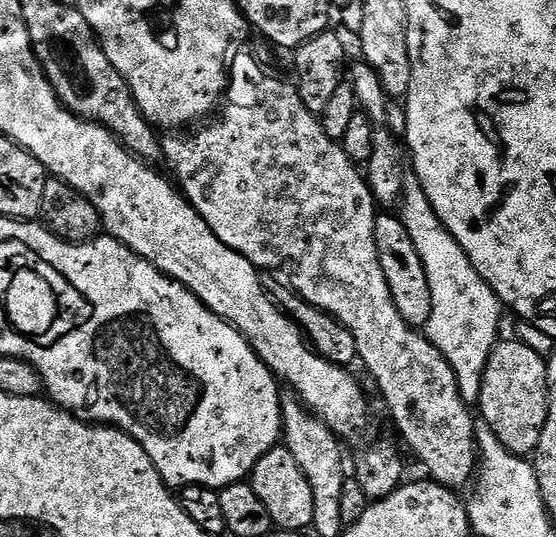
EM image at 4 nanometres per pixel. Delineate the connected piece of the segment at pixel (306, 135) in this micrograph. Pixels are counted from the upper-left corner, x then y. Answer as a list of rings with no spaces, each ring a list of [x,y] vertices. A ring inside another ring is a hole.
[[[234,56],[231,61],[231,72],[228,74],[227,96],[220,106],[218,121],[210,120],[210,125],[202,124],[198,133],[193,131],[181,131],[176,135],[169,135],[162,140],[161,151],[164,161],[166,160],[173,168],[172,176],[176,184],[184,193],[189,203],[195,207],[195,211],[215,231],[215,235],[227,247],[242,253],[252,265],[257,266],[261,271],[277,271],[282,269],[286,273],[288,284],[293,286],[294,291],[307,303],[319,307],[324,313],[330,313],[351,335],[355,335],[355,347],[360,364],[365,364],[369,368],[369,373],[373,376],[373,381],[377,384],[377,389],[381,392],[381,397],[385,400],[385,405],[389,408],[389,413],[393,416],[393,421],[397,424],[397,429],[401,432],[400,440],[409,444],[409,449],[421,460],[421,465],[426,469],[428,476],[432,480],[446,488],[461,491],[465,484],[474,480],[479,464],[479,454],[477,452],[477,441],[475,439],[475,417],[471,414],[470,406],[459,395],[459,383],[455,379],[455,371],[447,359],[443,359],[441,352],[429,342],[428,336],[424,332],[410,329],[409,324],[399,315],[395,303],[391,299],[391,291],[387,287],[387,279],[383,279],[383,267],[379,267],[379,255],[375,247],[375,223],[379,216],[378,206],[373,200],[373,193],[369,190],[368,180],[363,176],[362,170],[354,165],[351,159],[341,150],[340,144],[332,141],[323,131],[318,114],[307,111],[303,99],[299,95],[296,84],[292,80],[280,81],[277,77],[272,77],[269,73],[261,70],[261,65],[253,57]]]

